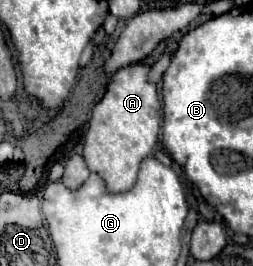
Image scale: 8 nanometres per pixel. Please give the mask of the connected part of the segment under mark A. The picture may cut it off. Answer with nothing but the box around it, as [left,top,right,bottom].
[84,61,160,191]

